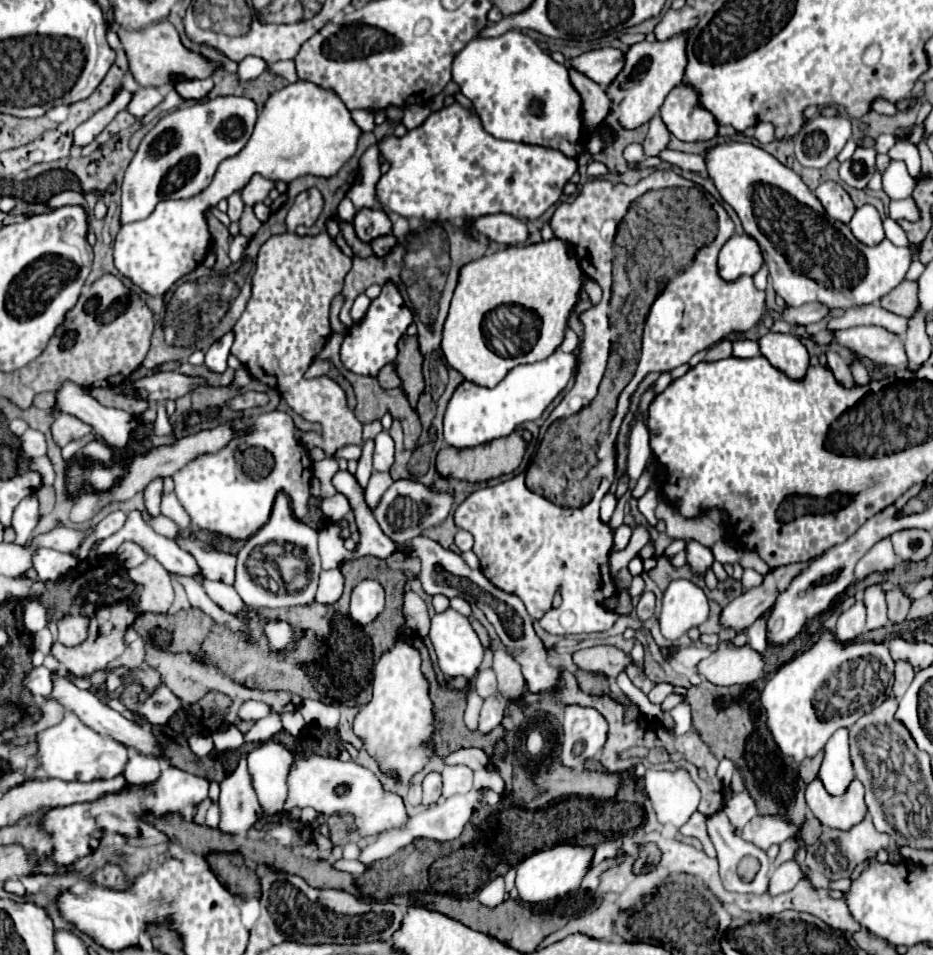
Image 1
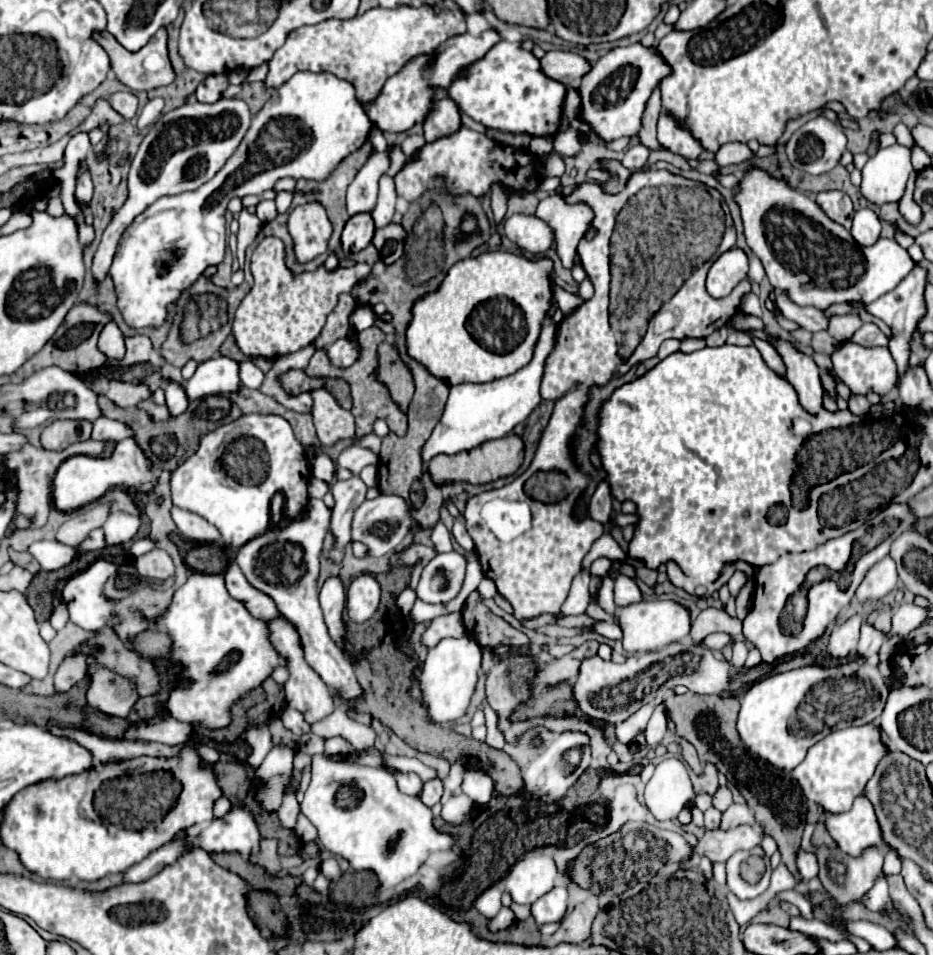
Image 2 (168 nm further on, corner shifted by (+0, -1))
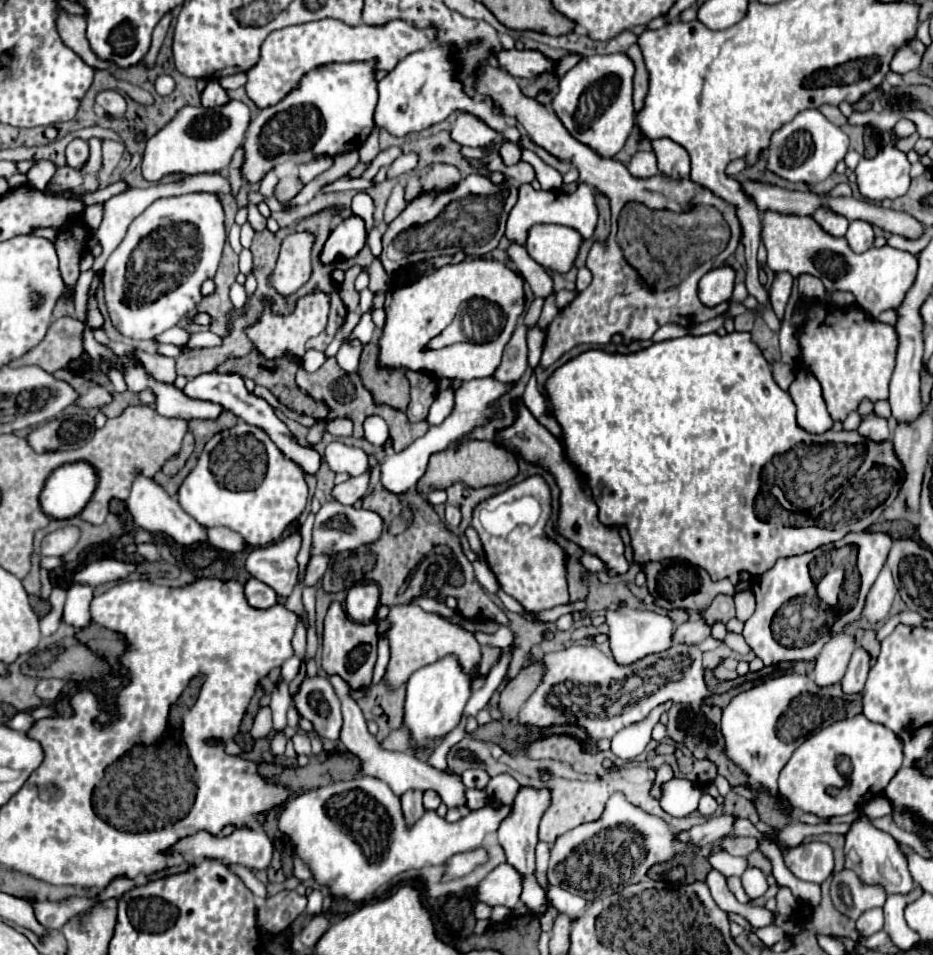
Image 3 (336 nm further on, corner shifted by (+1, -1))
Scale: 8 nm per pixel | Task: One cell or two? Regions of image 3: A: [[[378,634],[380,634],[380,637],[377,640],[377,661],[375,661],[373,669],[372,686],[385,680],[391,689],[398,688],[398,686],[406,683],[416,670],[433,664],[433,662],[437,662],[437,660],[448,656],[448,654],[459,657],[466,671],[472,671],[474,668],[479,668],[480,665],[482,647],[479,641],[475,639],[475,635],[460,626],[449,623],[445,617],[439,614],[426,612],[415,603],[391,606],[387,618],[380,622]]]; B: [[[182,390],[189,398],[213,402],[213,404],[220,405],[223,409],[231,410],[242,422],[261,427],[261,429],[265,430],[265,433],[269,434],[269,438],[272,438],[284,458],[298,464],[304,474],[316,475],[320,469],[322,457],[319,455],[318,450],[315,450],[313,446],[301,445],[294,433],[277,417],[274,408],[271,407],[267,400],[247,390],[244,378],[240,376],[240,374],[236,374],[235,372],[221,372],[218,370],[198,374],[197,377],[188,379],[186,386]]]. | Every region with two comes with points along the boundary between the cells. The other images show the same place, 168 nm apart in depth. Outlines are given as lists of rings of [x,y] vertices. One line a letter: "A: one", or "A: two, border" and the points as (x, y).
A: two, border (380, 636), (382, 634), (387, 636), (390, 647), (389, 659), (383, 675), (384, 679)
B: one

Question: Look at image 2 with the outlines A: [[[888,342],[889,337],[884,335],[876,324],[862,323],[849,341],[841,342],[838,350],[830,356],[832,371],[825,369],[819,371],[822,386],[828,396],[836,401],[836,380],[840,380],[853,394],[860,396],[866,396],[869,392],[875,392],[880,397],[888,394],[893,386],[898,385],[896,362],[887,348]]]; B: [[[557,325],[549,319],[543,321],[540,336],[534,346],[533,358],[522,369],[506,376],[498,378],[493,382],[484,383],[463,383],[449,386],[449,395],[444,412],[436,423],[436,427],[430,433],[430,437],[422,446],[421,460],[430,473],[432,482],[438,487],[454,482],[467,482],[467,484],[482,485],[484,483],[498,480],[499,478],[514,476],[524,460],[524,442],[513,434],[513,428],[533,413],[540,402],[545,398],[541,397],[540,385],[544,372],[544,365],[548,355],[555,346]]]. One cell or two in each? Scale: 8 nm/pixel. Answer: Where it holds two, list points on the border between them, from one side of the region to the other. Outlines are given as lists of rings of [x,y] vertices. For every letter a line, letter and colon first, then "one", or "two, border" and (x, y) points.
A: two, border (849, 341), (855, 341), (867, 346), (883, 345), (886, 347)
B: two, border (512, 432), (502, 437), (483, 441), (471, 449), (458, 453), (437, 454), (425, 467)

